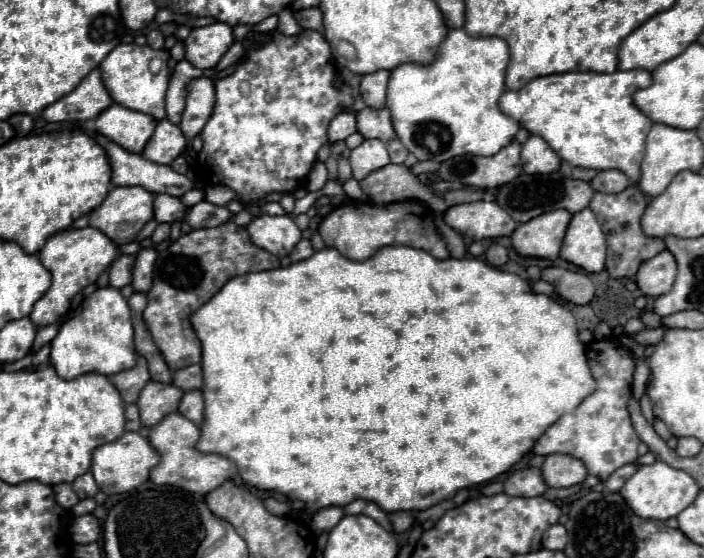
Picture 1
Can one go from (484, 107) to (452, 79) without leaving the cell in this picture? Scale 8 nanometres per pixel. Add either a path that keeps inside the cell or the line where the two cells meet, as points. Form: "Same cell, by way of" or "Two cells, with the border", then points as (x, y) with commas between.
Same cell, by way of (472, 109), (449, 95)

